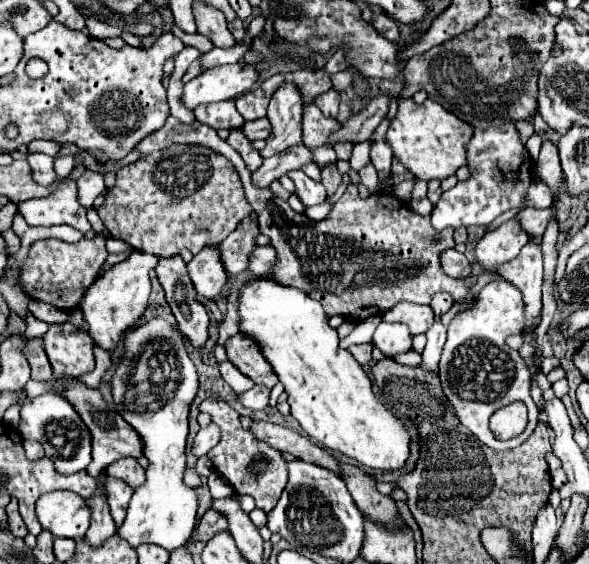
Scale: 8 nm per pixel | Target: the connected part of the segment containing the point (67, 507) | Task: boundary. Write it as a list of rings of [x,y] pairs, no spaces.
[[[56,491],[42,495],[36,501],[36,513],[42,529],[52,531],[54,537],[78,539],[90,525],[92,509],[80,495],[72,491]]]

